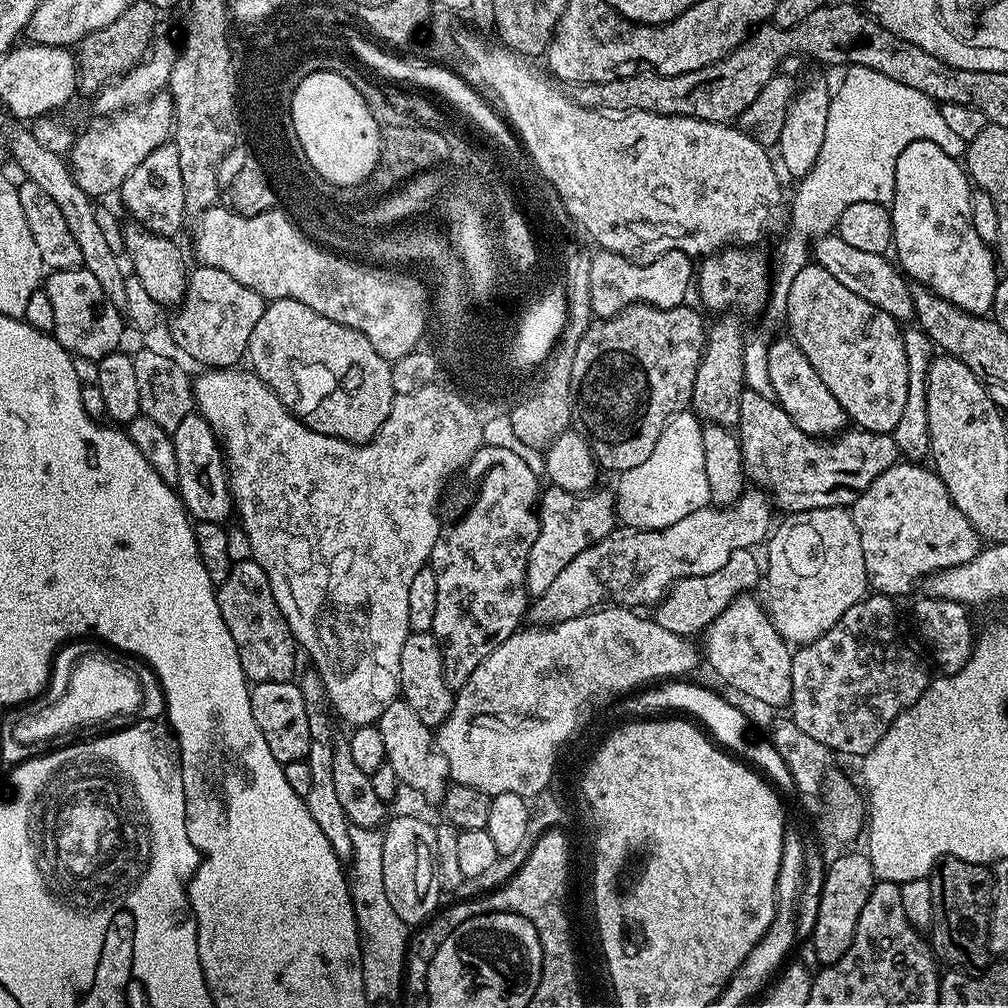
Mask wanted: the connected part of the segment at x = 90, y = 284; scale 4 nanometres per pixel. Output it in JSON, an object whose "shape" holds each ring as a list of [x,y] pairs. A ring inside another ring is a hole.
{"shape":[[[81,266],[49,271],[43,281],[42,291],[50,298],[54,309],[51,335],[73,357],[81,356],[99,362],[102,357],[121,347],[120,335],[126,329],[125,317],[121,309],[116,308],[110,298],[106,298],[102,285],[98,278],[94,278],[94,274],[90,274],[90,270]]]}

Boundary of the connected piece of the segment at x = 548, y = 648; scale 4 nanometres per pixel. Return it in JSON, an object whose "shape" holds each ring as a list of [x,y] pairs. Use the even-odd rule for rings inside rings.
{"shape":[[[601,606],[593,611],[583,612],[578,618],[560,620],[556,624],[547,626],[528,626],[523,630],[517,630],[513,636],[506,638],[506,642],[499,644],[489,656],[482,658],[478,670],[474,670],[474,674],[470,674],[470,678],[466,678],[466,686],[462,686],[455,693],[452,712],[435,733],[436,747],[446,758],[451,783],[474,786],[474,790],[482,790],[489,798],[498,794],[518,794],[525,798],[539,796],[549,787],[547,784],[552,780],[552,771],[556,768],[556,751],[575,734],[576,727],[583,722],[584,716],[591,714],[595,704],[602,703],[607,696],[616,698],[621,694],[631,693],[641,686],[651,685],[653,682],[667,682],[677,678],[691,677],[702,664],[701,649],[697,645],[695,648],[692,644],[695,643],[689,637],[674,634],[671,630],[658,626],[658,622],[654,618],[648,617],[647,620],[639,611],[623,606]]]}

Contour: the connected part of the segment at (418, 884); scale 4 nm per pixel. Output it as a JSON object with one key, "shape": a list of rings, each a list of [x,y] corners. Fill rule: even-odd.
{"shape":[[[396,816],[387,821],[382,842],[383,885],[394,913],[409,926],[419,926],[437,911],[442,889],[436,878],[436,830],[420,816]]]}

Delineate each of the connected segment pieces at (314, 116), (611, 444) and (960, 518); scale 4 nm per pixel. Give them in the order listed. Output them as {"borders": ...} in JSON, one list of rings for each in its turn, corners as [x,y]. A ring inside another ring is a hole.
{"borders":[[[[333,70],[323,74],[313,74],[302,78],[301,84],[294,90],[296,127],[298,138],[304,148],[310,164],[326,180],[339,184],[355,184],[362,182],[374,170],[378,162],[376,154],[376,124],[372,124],[372,116],[368,116],[368,108],[360,104],[360,96],[344,84],[347,75],[343,71]]],[[[632,304],[613,316],[605,316],[588,324],[586,334],[582,334],[582,342],[578,342],[578,350],[574,354],[574,366],[570,374],[570,386],[572,388],[572,424],[575,431],[583,436],[584,440],[592,448],[592,455],[601,469],[609,468],[613,474],[619,474],[631,467],[639,466],[654,451],[662,434],[665,424],[675,416],[677,412],[683,412],[691,405],[692,387],[694,386],[694,374],[700,365],[700,359],[704,353],[704,341],[706,339],[706,320],[703,320],[694,309],[689,306],[681,306],[672,309],[655,308],[654,305]]],[[[898,462],[878,474],[850,511],[854,526],[858,526],[858,538],[862,538],[868,583],[877,593],[893,598],[900,598],[931,572],[970,562],[982,547],[980,535],[970,526],[970,518],[954,506],[935,471],[920,462]]]]}

